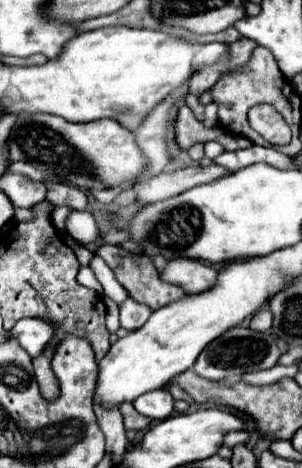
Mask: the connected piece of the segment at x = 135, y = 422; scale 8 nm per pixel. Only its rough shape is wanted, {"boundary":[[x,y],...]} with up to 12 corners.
{"boundary":[[130,402],[120,412],[126,430],[144,430],[152,422]]}

